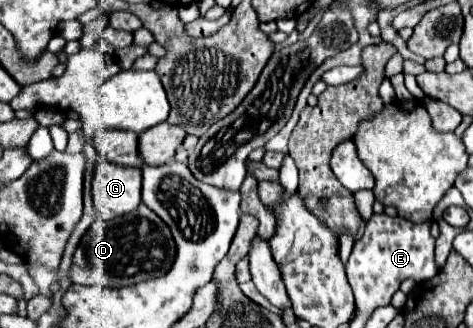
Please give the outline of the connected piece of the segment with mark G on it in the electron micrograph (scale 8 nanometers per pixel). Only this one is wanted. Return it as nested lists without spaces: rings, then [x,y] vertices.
[[[97,161],[93,177],[93,201],[97,219],[111,221],[141,205],[141,169]]]

